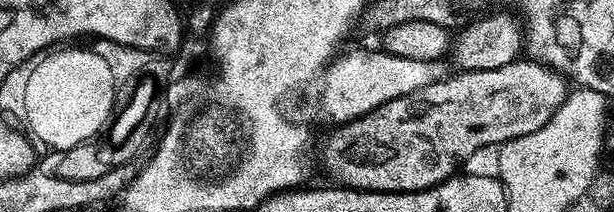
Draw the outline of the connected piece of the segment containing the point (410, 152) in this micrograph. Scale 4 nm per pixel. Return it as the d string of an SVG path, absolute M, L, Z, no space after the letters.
M519 60L495 70L454 72L436 84L428 84L428 88L388 100L388 104L380 104L380 108L364 116L341 123L322 150L322 162L338 181L335 183L352 190L375 190L378 194L427 190L451 177L461 167L458 165L477 150L485 146L497 148L516 136L528 136L528 132L544 128L544 124L552 120L556 108L564 104L567 93L567 79L545 62Z

